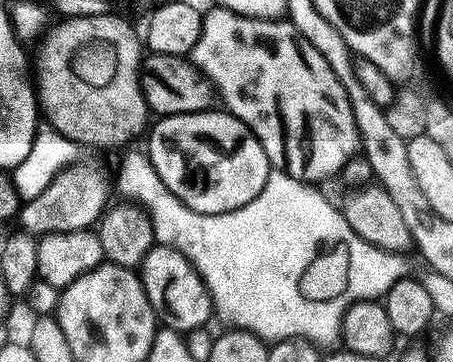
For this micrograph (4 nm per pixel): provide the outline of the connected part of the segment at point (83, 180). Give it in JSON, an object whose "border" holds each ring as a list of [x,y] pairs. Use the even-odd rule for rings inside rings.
{"border":[[[73,162],[73,163],[68,164],[67,167],[64,167],[63,169],[61,169],[61,171],[56,174],[56,176],[53,178],[50,184],[46,186],[44,190],[42,190],[40,193],[36,195],[33,195],[31,199],[29,199],[32,201],[30,201],[29,204],[27,201],[27,203],[25,203],[23,207],[21,207],[18,213],[18,221],[20,220],[19,227],[23,229],[23,231],[30,233],[31,236],[39,238],[49,232],[73,232],[74,230],[88,230],[88,229],[91,229],[93,225],[97,223],[97,221],[99,221],[102,213],[105,211],[105,209],[109,207],[110,199],[108,200],[108,195],[111,194],[112,188],[114,192],[114,184],[113,184],[113,181],[112,181],[112,184],[110,181],[108,181],[107,174],[104,173],[103,170],[100,169],[98,165],[80,164],[80,163],[81,162]]]}

